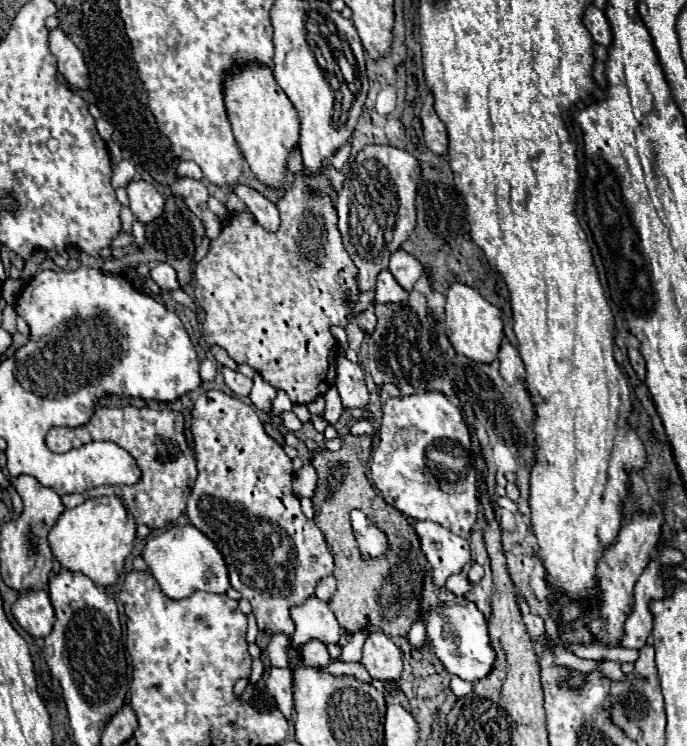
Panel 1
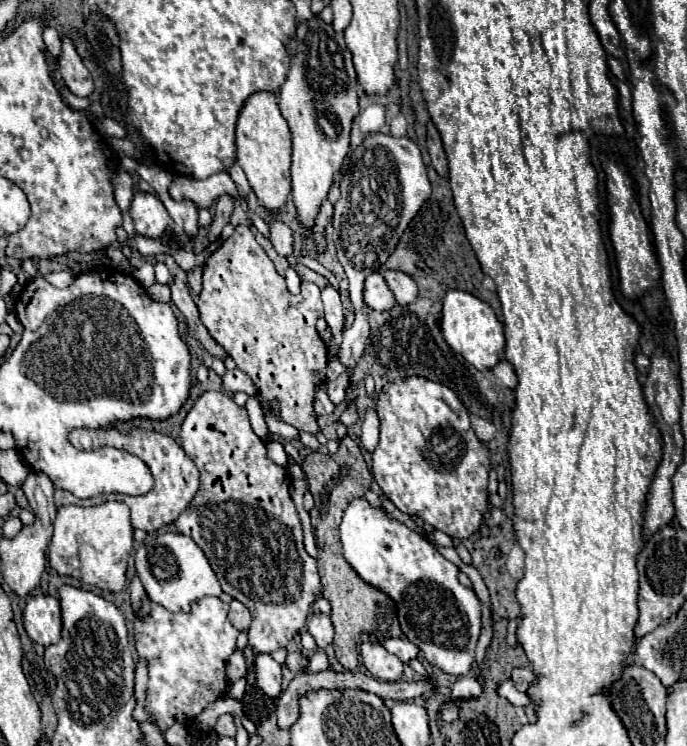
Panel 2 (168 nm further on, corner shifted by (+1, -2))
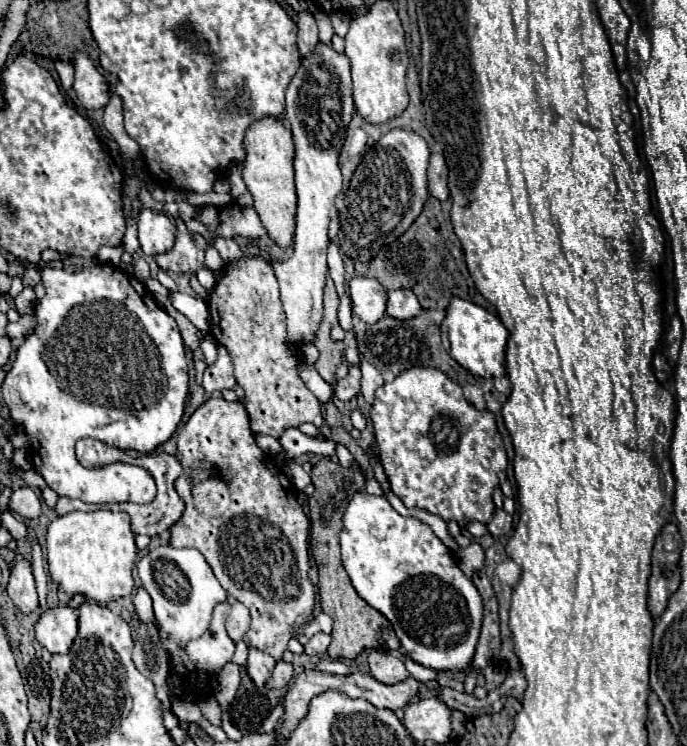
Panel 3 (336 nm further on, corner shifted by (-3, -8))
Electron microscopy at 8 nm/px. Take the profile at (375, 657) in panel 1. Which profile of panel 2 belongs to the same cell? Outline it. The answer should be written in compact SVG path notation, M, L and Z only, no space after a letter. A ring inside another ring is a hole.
M367 641L361 645L361 659L367 671L381 681L399 681L403 675L403 663L399 657L391 655L379 643Z

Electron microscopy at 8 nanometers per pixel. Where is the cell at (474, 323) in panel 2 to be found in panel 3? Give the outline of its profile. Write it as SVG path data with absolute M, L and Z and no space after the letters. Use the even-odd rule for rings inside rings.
M453 297L447 307L445 323L447 323L447 331L449 331L449 343L451 343L449 353L451 353L451 357L455 357L455 361L459 365L463 365L473 375L479 375L485 379L505 375L505 345L507 345L509 331L505 329L505 325L501 323L501 319L497 315L489 313L487 309L471 303L471 301Z

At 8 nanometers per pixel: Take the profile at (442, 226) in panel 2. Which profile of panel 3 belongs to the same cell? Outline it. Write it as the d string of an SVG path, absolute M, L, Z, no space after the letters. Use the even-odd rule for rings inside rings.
M429 197L421 215L403 233L403 237L399 237L399 245L393 241L367 265L355 261L355 273L361 277L375 277L385 291L411 289L419 297L423 309L447 309L453 297L473 301L473 297L477 297L477 289L467 271L465 255L457 235L453 233L449 213L445 213L443 205L445 203Z

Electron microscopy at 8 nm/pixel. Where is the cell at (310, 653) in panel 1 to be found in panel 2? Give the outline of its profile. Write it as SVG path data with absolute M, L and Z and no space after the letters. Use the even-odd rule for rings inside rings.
M289 653L287 655L287 667L293 671L293 669L301 669L305 671L309 667L309 659L303 655L303 653Z

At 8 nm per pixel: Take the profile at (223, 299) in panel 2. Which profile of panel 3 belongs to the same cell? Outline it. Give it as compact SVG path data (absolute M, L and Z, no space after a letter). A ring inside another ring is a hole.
M245 257L227 265L225 275L209 295L209 313L213 337L233 357L235 379L245 391L243 405L249 413L253 435L263 433L279 439L285 429L297 427L299 423L321 427L321 405L299 377L299 357L285 345L285 313L271 263L261 257Z

